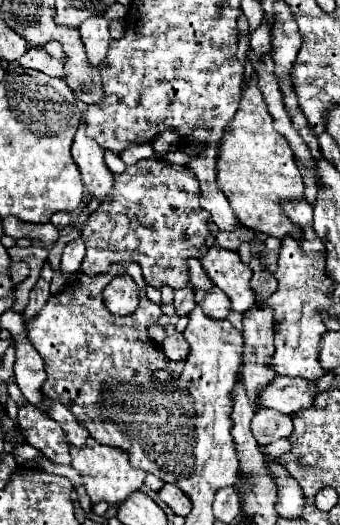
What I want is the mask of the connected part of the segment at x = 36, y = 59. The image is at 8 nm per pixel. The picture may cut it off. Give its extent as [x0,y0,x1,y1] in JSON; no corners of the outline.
[17,48,65,78]

